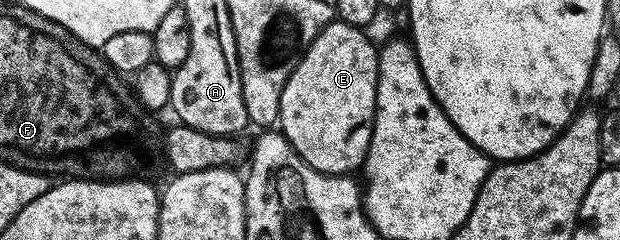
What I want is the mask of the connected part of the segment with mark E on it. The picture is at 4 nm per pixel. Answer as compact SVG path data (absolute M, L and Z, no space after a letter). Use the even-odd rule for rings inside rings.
M334 19L314 39L314 43L310 43L282 91L279 132L284 134L294 151L298 151L298 155L310 167L323 173L351 174L363 166L364 158L368 155L376 114L377 91L377 46L366 37L363 28Z

